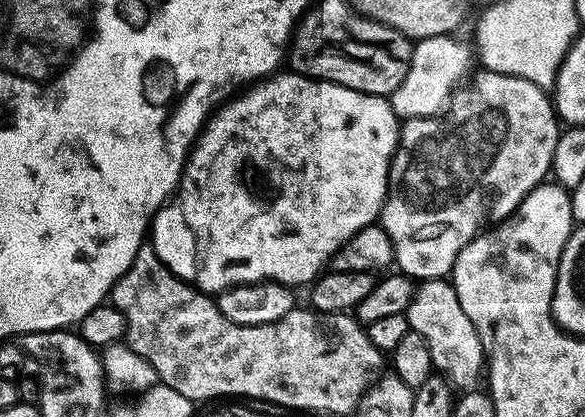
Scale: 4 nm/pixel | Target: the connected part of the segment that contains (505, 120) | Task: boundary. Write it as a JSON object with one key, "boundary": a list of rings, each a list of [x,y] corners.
{"boundary":[[[479,70],[458,93],[457,100],[463,103],[463,128],[447,128],[443,118],[434,116],[408,120],[400,127],[399,145],[391,159],[381,227],[389,234],[395,251],[394,267],[415,282],[450,277],[457,254],[484,225],[494,226],[512,216],[525,194],[548,179],[553,150],[557,150],[561,121],[555,115],[552,97],[533,82]]]}

